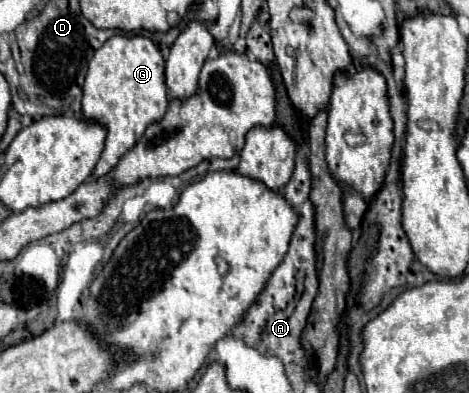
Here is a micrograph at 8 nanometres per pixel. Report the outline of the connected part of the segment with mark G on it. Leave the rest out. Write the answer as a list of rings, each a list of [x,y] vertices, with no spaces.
[[[113,36],[101,46],[93,60],[89,62],[89,72],[83,84],[83,118],[95,124],[101,124],[107,128],[107,138],[105,138],[105,150],[93,170],[93,180],[105,178],[121,160],[125,152],[129,152],[145,134],[145,128],[153,122],[159,122],[163,114],[167,112],[169,98],[167,98],[167,88],[165,88],[165,58],[159,50],[157,44],[153,44],[145,36]]]

